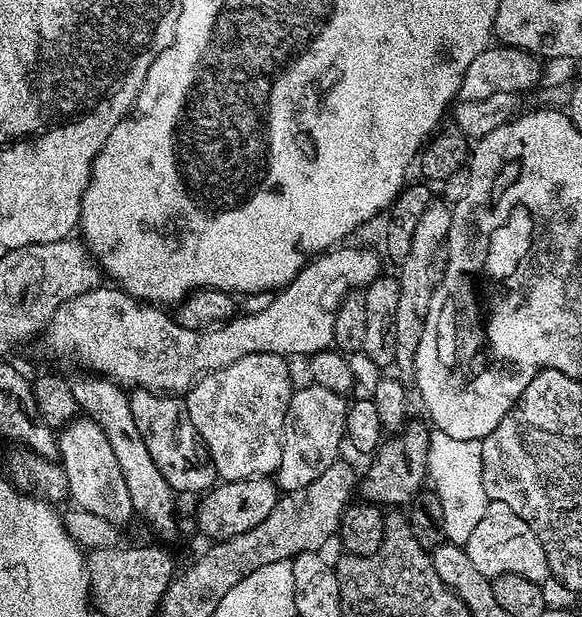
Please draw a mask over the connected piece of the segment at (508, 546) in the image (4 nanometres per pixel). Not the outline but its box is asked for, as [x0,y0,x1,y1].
[465,500,552,585]

